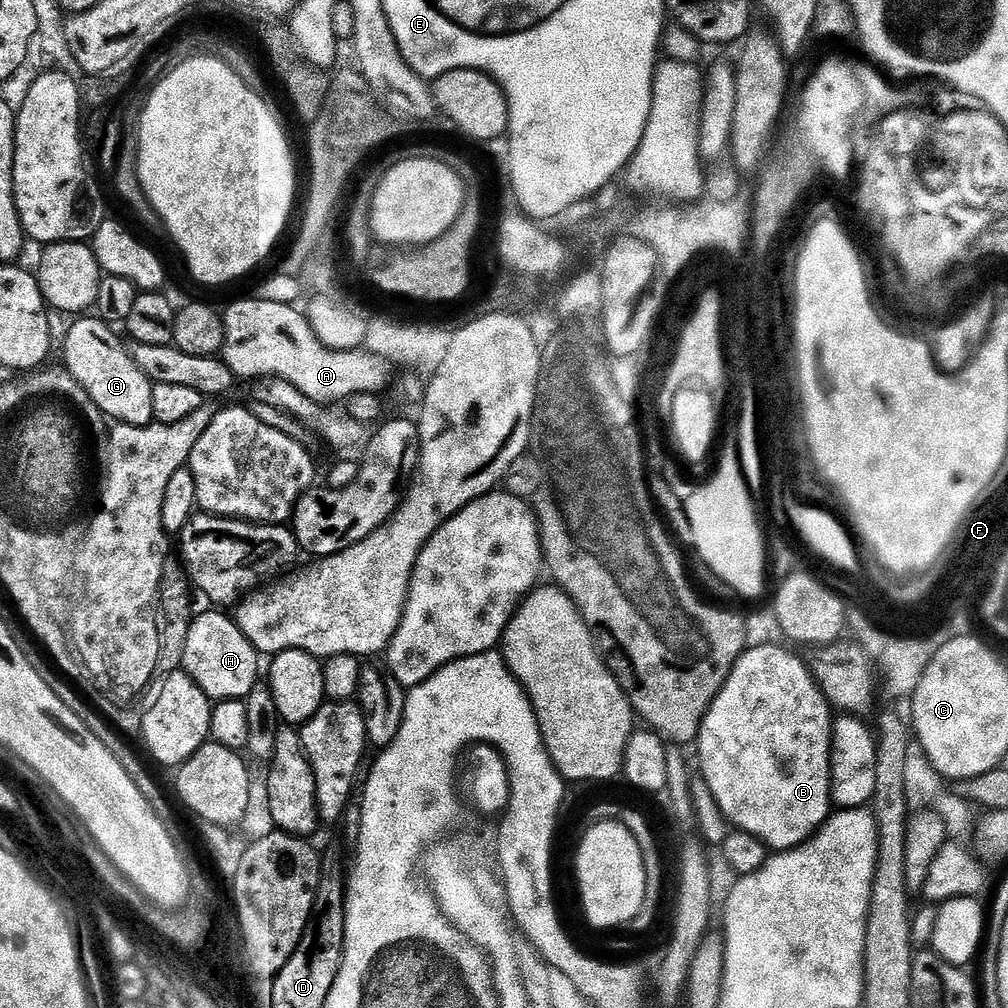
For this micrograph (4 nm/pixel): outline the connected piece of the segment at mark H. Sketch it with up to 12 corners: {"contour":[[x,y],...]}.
{"contour":[[223,611],[195,617],[183,671],[209,700],[244,700],[261,653]]}

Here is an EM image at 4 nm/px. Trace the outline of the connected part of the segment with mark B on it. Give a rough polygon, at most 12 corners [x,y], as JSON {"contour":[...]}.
{"contour":[[749,647],[700,723],[702,779],[772,850],[828,819],[809,667]]}

